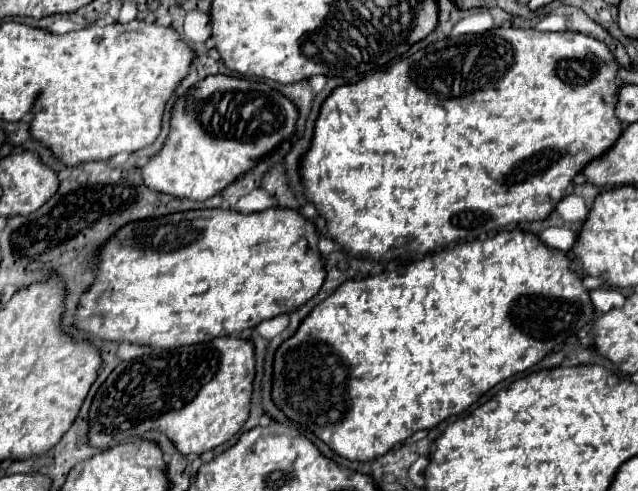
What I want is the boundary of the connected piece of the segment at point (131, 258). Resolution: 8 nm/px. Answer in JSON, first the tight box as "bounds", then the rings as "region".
{"bounds":[76,208,326,348],"region":[[[224,208],[188,210],[188,212],[168,214],[168,216],[160,216],[160,218],[130,222],[128,226],[120,228],[120,232],[116,232],[116,236],[112,236],[112,240],[108,244],[104,244],[100,258],[98,258],[98,266],[96,266],[96,280],[90,286],[90,290],[82,296],[82,304],[76,314],[76,326],[80,330],[90,332],[104,340],[136,342],[136,344],[146,344],[152,348],[188,346],[188,344],[196,344],[196,342],[208,342],[218,336],[240,336],[244,330],[256,328],[264,320],[270,320],[278,314],[286,314],[286,312],[300,308],[312,296],[318,294],[318,290],[322,288],[322,284],[326,280],[322,254],[318,250],[318,238],[320,238],[320,234],[316,230],[316,224],[292,208],[268,208],[268,210],[252,212],[252,214],[242,214],[242,212],[224,210]]]}

